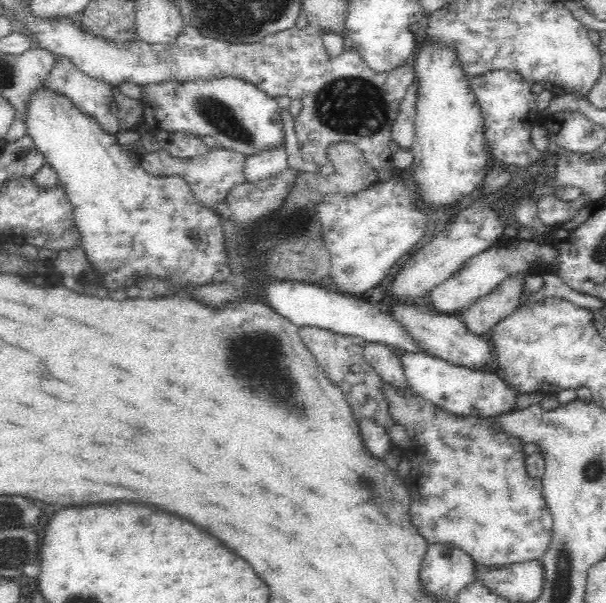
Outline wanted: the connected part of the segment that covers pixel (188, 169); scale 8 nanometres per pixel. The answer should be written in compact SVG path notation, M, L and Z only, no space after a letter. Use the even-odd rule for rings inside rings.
M215 145L203 155L190 158L178 158L169 152L159 149L143 155L140 159L143 169L149 174L165 174L166 176L179 175L190 187L192 196L203 206L215 208L220 202L225 201L227 193L235 185L245 182L245 159L248 155Z

